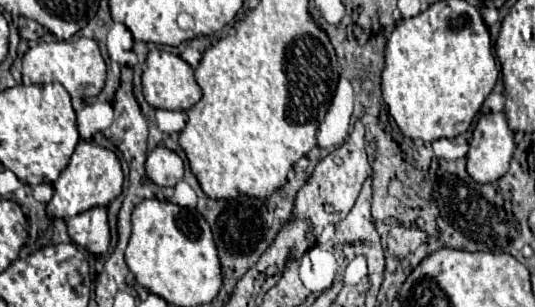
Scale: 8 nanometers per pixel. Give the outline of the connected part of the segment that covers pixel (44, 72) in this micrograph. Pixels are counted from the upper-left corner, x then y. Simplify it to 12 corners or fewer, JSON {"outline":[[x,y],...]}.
{"outline":[[94,39],[30,47],[22,75],[96,97],[106,63]]}

